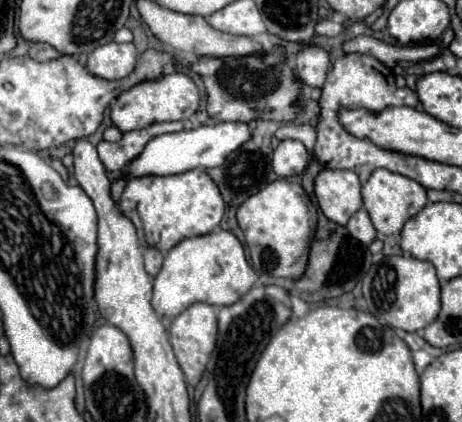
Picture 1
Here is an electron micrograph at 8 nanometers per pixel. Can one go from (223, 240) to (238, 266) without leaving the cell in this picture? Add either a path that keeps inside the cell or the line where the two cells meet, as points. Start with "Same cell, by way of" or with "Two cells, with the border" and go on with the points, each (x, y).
Same cell, by way of (237, 247)

